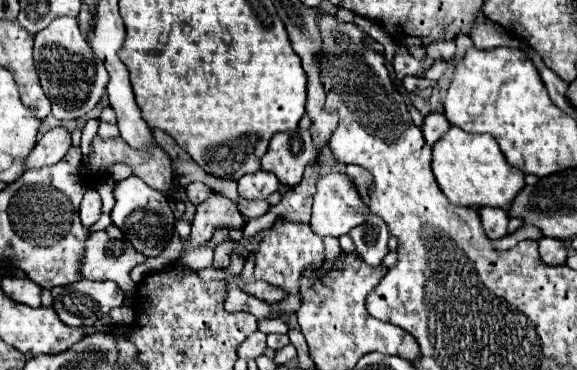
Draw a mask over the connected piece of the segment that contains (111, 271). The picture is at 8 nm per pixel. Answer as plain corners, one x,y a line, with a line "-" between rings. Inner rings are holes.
110,225
104,231
96,231
90,233
88,239
84,241
84,255
80,259
80,275
84,279
92,279
92,281
116,281
120,285
120,289
128,295
136,291
136,283
130,279
130,271
144,261
144,255
136,253
132,249
132,245
128,245
128,241
124,239
124,235
120,233
120,229
116,229
116,225

